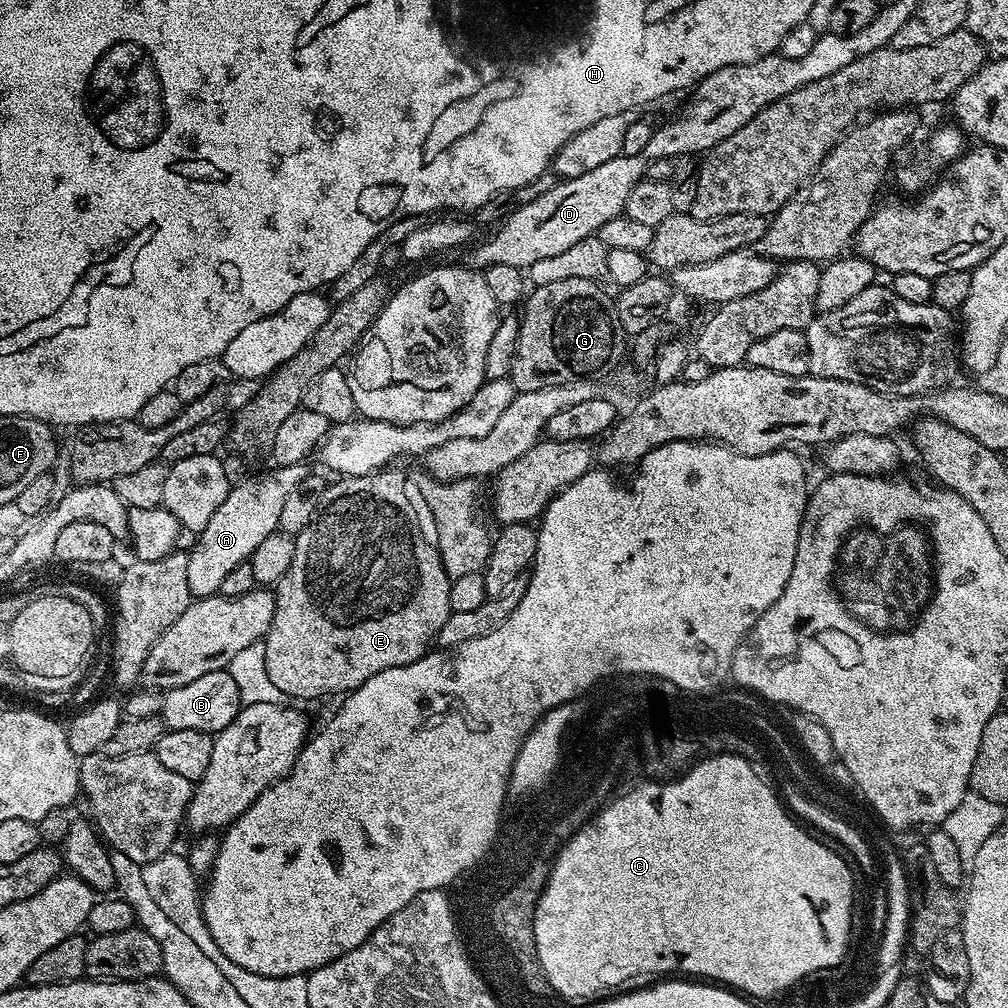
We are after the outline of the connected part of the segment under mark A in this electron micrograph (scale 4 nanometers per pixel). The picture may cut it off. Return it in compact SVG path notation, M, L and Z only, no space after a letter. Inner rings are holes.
M306 462L275 467L262 476L250 478L229 489L226 498L211 515L206 526L195 537L195 544L184 562L183 571L191 597L207 598L215 595L221 582L232 569L241 567L251 559L259 543L273 535L279 527L282 505L286 494L311 477L312 472Z

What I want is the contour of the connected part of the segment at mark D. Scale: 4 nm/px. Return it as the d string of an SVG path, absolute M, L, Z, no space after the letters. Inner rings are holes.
M621 154L610 158L610 162L597 166L595 170L586 170L586 174L582 174L578 178L573 180L561 179L556 182L560 184L546 189L541 196L526 201L521 208L514 209L505 218L504 225L489 240L482 244L480 244L481 242L475 243L472 247L469 247L463 253L463 255L465 254L464 260L462 260L463 267L483 270L490 266L514 266L526 270L542 258L554 258L554 254L562 254L562 250L570 250L570 246L574 246L574 242L582 242L587 236L597 235L600 227L623 213L626 198L630 198L630 190L634 190L634 186L638 186L638 182L647 177L648 167L652 159L653 157L648 154L642 156Z

